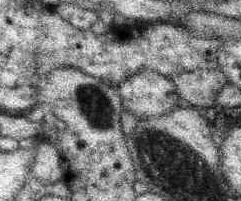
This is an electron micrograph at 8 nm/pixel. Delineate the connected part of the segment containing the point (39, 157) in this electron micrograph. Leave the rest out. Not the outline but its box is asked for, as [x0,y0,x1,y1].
[30,140,65,183]

